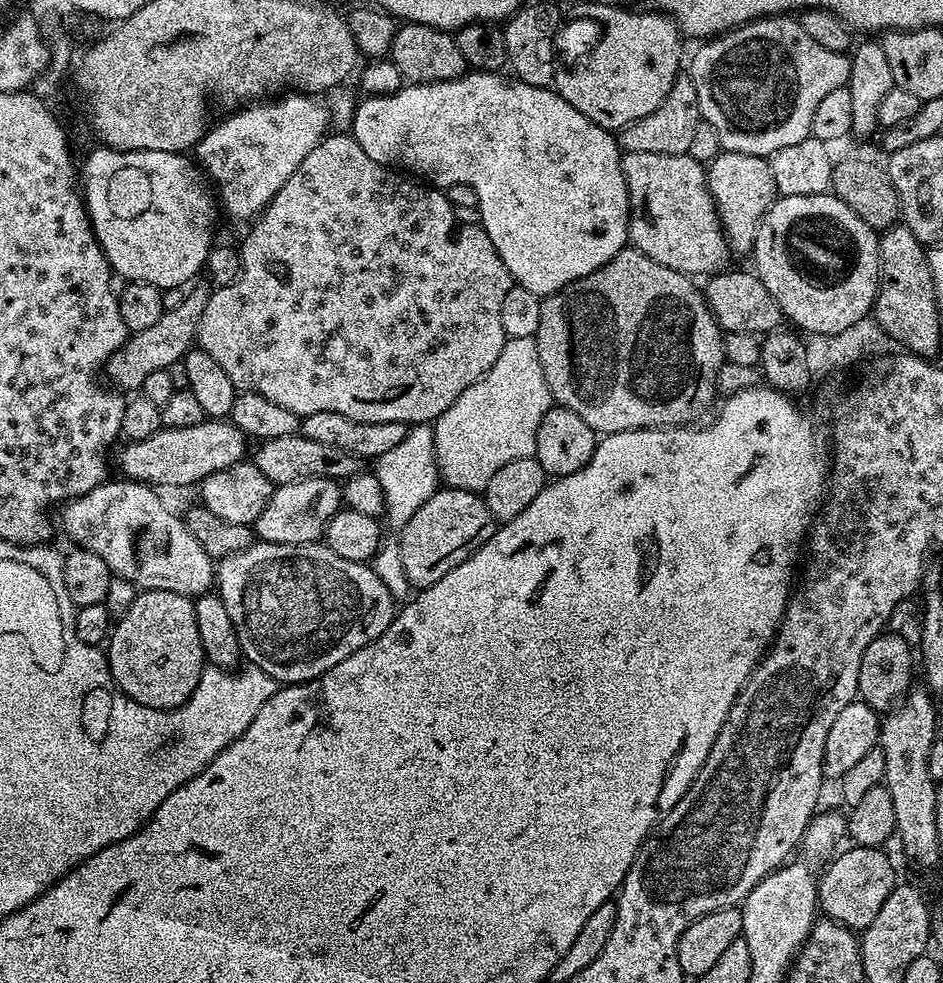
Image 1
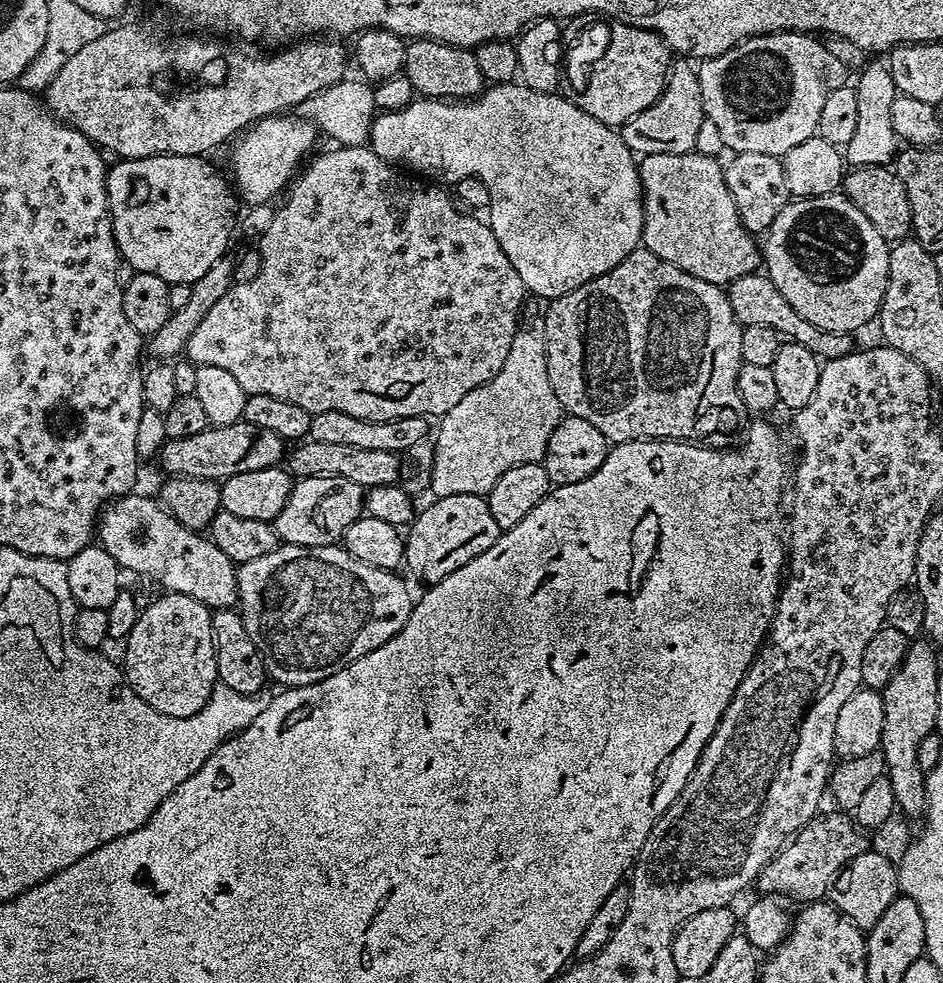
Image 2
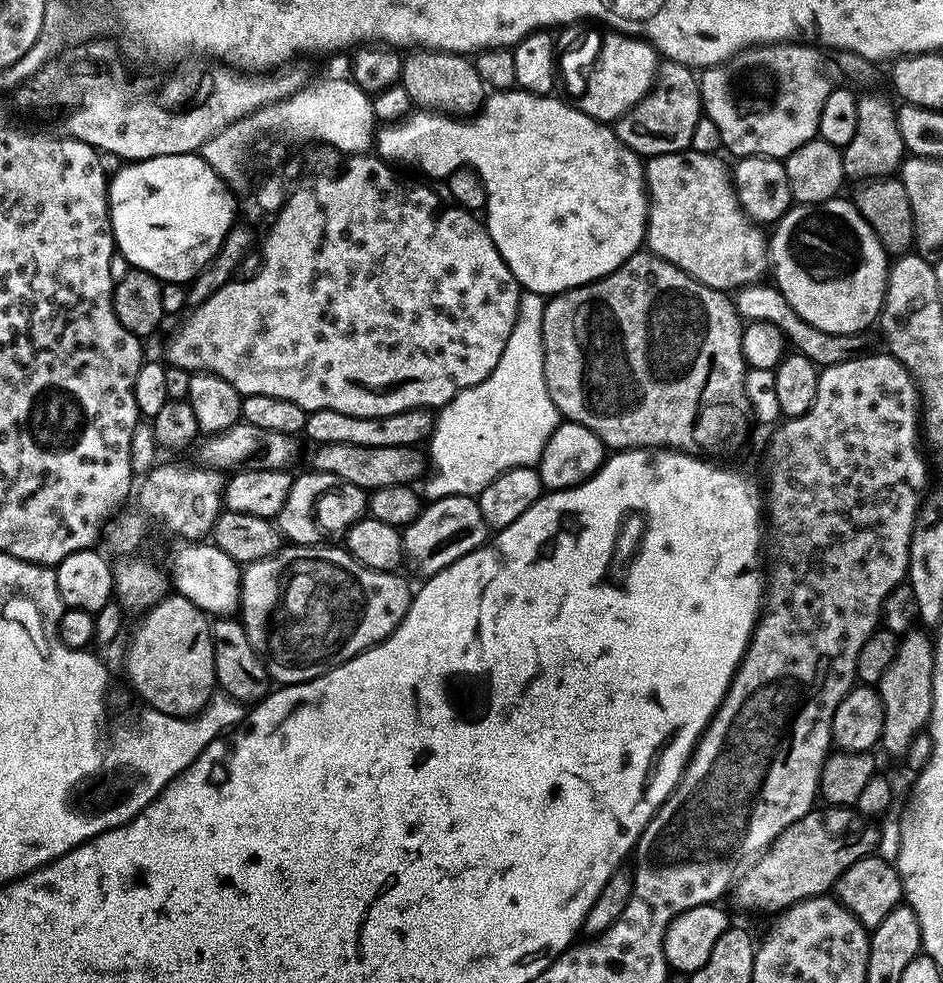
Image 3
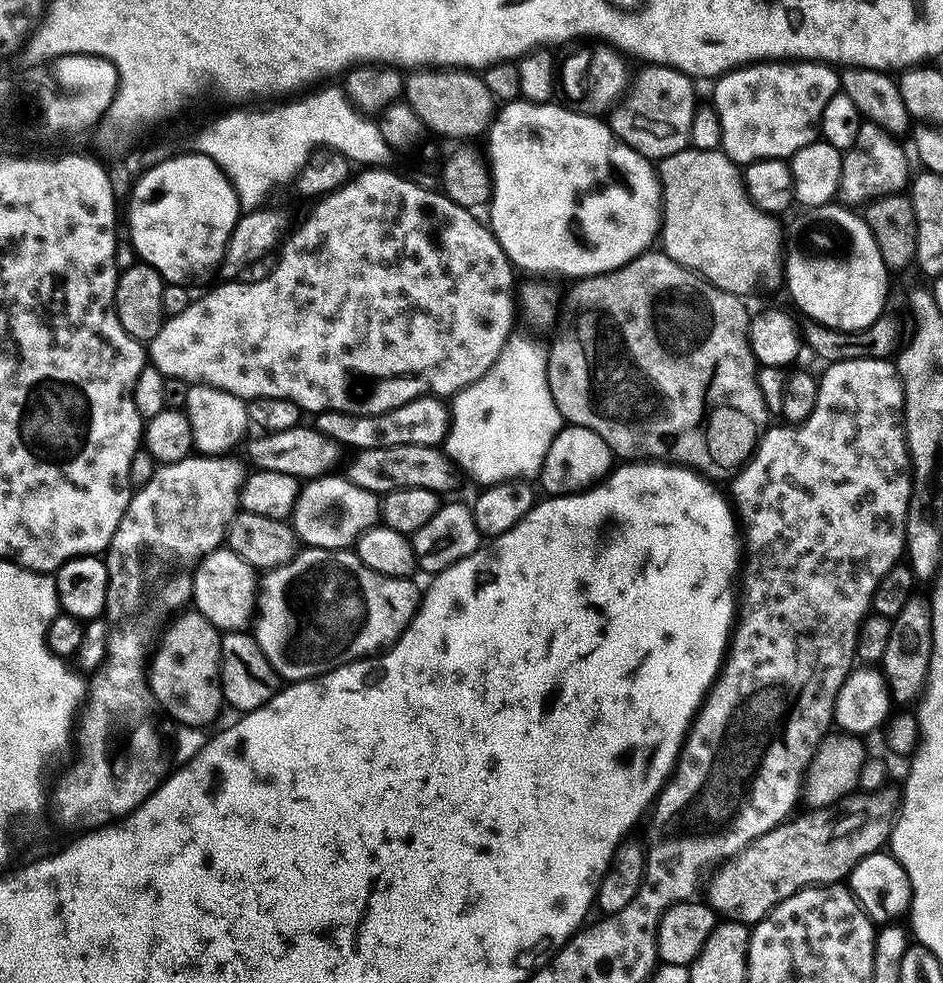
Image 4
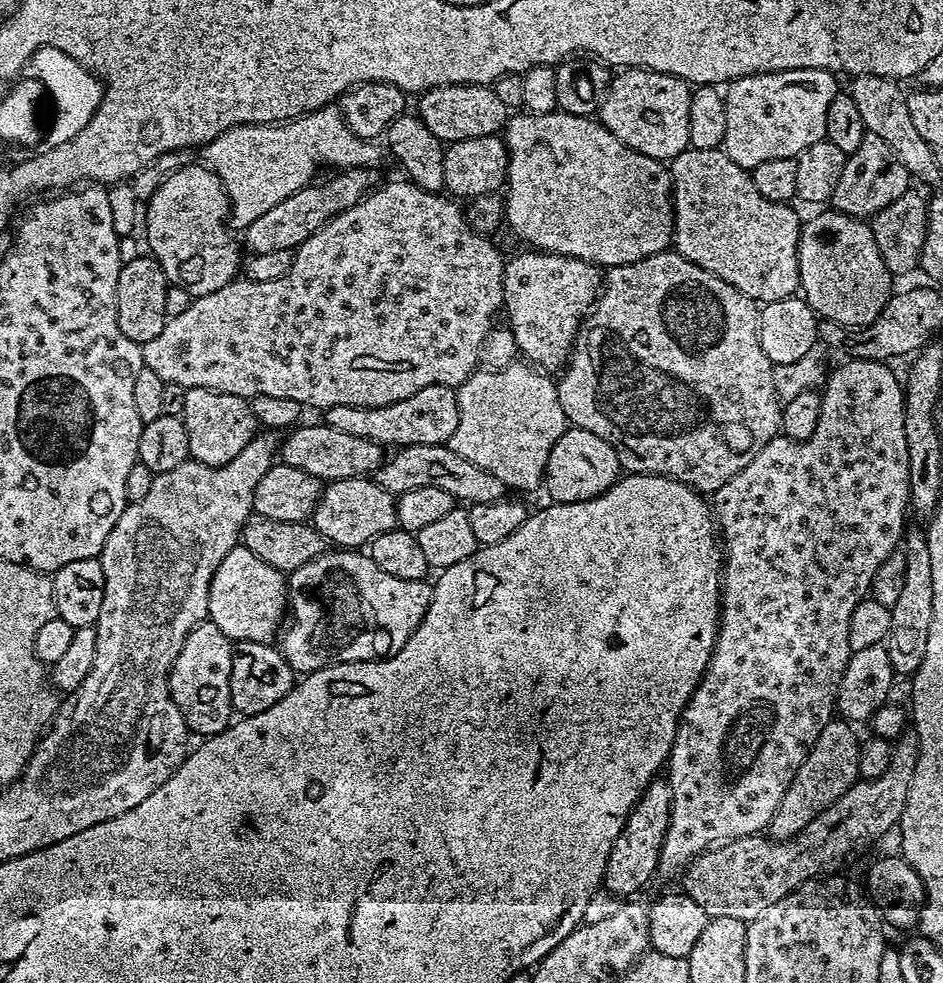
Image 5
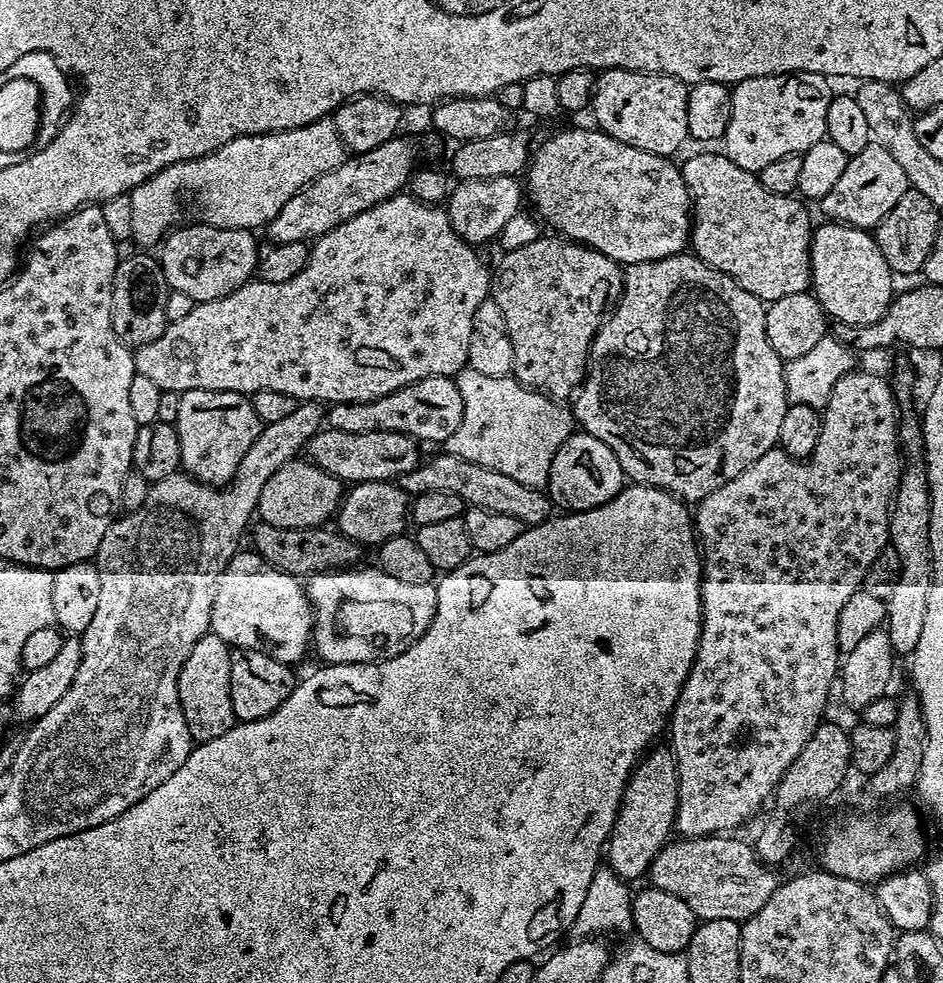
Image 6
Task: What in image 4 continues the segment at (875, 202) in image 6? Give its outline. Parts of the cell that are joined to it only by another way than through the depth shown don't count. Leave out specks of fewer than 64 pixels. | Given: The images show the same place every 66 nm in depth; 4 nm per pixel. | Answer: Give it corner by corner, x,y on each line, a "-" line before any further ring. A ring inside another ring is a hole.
861,123
854,146
844,153
839,199
848,206
867,206
879,196
903,193
910,184
908,156
901,141
876,124

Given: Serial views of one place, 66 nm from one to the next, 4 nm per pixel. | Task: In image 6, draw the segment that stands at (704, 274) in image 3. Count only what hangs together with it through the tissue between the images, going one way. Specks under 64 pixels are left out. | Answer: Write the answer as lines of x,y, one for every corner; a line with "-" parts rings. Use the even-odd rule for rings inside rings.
700,152
682,164
692,213
691,251
711,268
724,272
734,282
738,282
742,290
750,290
750,294
754,294
759,300
771,302
786,298
786,294
809,291
812,282
814,223
803,208
805,205
795,195
770,194
770,190
762,186
757,173
742,170
734,162
730,162
728,156
716,152

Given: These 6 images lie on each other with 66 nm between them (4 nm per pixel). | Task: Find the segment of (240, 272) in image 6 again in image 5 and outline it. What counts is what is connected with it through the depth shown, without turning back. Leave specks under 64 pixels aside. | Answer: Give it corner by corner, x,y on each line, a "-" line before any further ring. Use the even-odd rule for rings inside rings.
189,162
165,176
146,201
148,217
143,217
142,230
144,226
148,235
147,251
162,266
169,285
186,290
194,298
222,290
237,279
242,268
241,245
232,241
233,233
225,223
230,212
228,196
216,190
219,188
219,178
203,163

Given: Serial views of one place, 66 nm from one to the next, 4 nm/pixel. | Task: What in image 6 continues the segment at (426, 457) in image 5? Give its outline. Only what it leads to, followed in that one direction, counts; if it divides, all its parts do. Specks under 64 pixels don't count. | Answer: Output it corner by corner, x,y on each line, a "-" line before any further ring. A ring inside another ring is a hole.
447,450
441,452
441,456
432,456
429,460
427,457
417,464
414,470
399,477
400,489
412,498
430,490
446,490
450,494
458,494
458,498
462,498
465,505
490,510
494,514
510,514
512,518
518,518
518,522
526,526
540,524
553,515
554,505
547,491
522,486
522,482
517,482
515,478
498,474
498,470
490,470
474,462
466,462

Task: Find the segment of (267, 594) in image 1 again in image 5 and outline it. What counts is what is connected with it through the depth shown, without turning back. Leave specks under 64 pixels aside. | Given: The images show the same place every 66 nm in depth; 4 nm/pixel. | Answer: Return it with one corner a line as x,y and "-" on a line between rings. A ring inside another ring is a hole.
326,550
318,558
298,566
286,576
286,608
290,615
282,628
278,647
293,673
307,674
354,660
378,660
393,656
414,634
432,601
432,584
427,579
403,580
378,570
360,550

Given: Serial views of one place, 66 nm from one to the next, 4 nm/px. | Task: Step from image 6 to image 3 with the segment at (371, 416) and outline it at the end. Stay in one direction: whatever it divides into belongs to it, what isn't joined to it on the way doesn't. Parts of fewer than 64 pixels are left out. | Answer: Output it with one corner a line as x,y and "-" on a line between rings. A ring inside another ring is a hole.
411,408
398,414
362,418
350,414
338,414
338,410
318,410
307,413
303,435
314,440
315,445
353,444
354,446
420,446
431,437
434,416
427,408

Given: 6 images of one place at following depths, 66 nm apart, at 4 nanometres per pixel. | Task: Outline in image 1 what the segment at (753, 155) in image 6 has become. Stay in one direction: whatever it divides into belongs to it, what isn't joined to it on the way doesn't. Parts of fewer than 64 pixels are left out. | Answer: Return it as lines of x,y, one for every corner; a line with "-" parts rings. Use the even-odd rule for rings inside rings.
788,14
752,20
701,44
704,45
692,56
690,69
698,94
700,119
718,130
720,147
726,152
770,158
778,150
802,142
812,131
818,102
822,102
826,94
845,87
850,78
851,59
843,52
826,50
826,46
814,42
814,38
802,30
799,19

